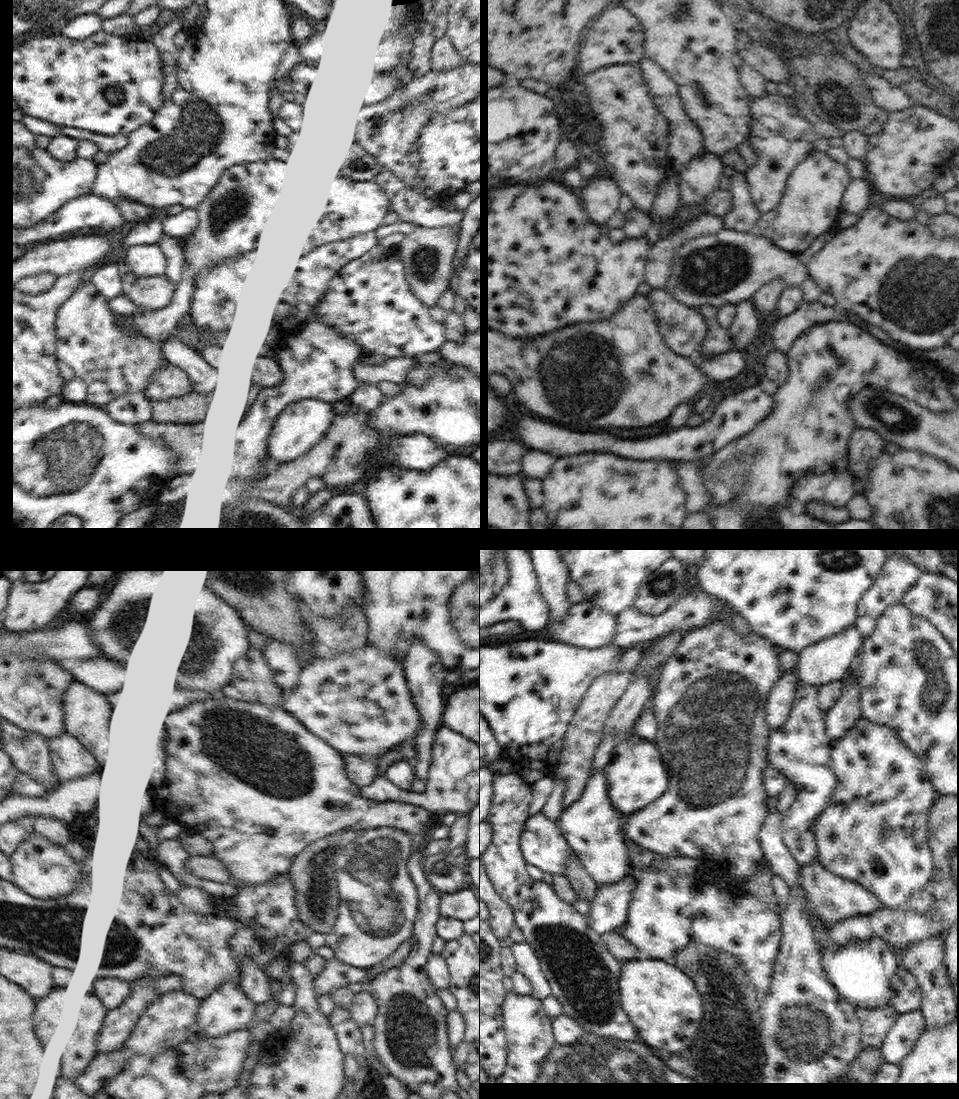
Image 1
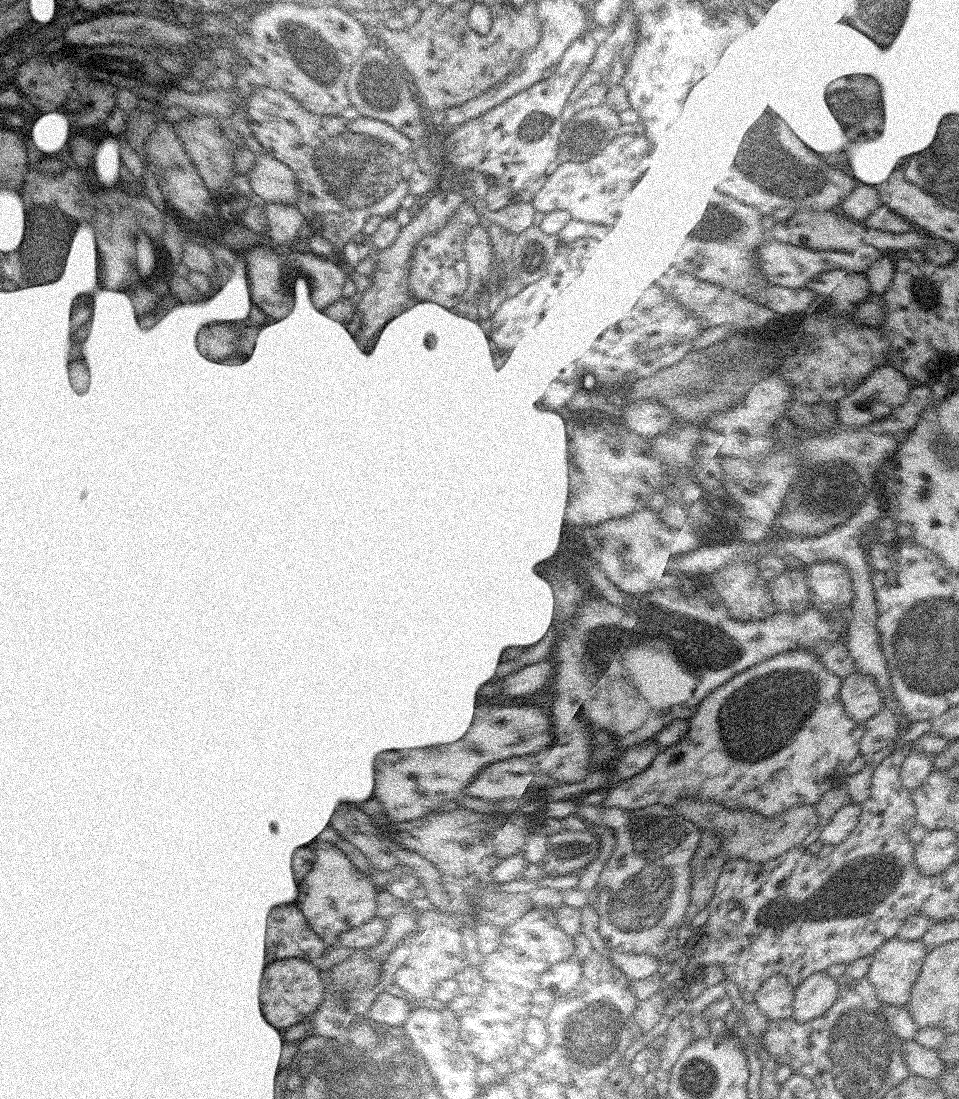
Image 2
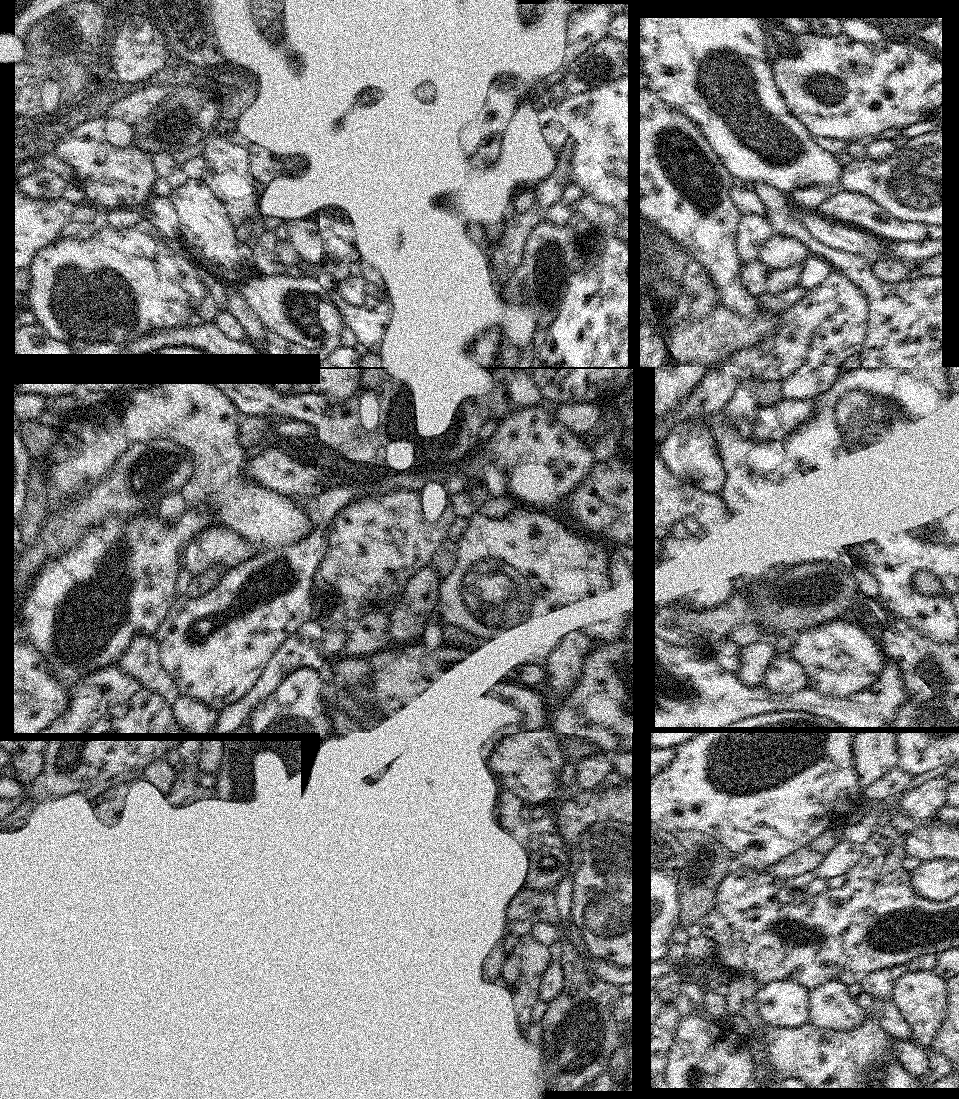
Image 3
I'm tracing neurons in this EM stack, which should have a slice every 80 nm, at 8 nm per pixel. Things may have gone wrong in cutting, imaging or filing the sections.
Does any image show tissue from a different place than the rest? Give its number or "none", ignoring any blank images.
none

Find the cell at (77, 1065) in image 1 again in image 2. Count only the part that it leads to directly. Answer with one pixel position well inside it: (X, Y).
(895, 967)

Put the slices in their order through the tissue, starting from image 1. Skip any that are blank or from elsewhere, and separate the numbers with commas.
1, 3, 2

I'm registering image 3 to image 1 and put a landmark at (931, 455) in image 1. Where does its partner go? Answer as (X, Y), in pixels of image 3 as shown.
(106, 531)

